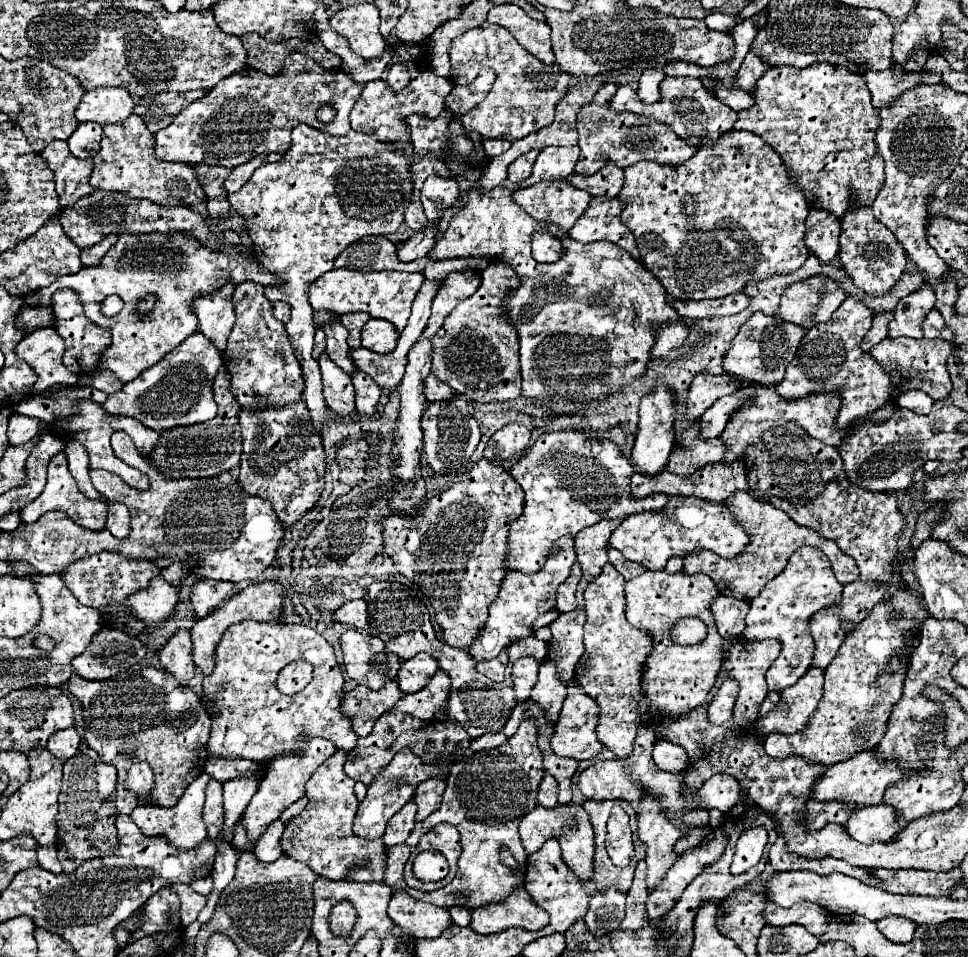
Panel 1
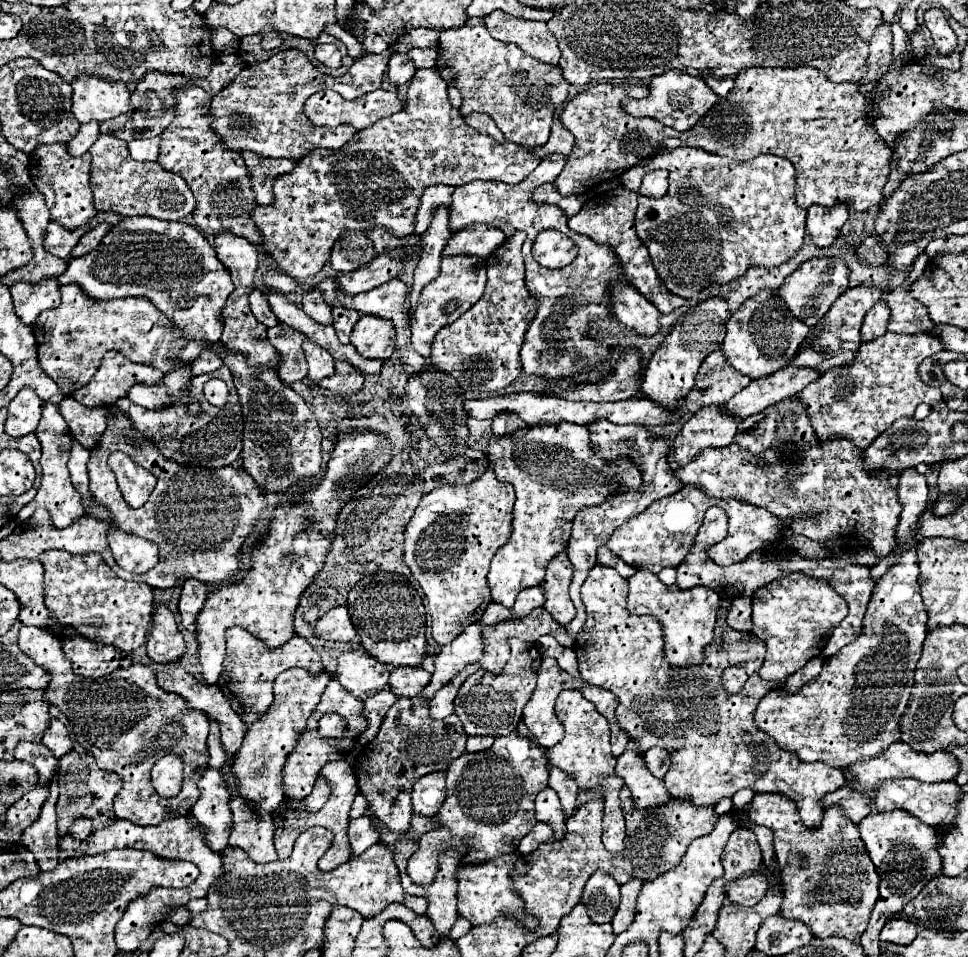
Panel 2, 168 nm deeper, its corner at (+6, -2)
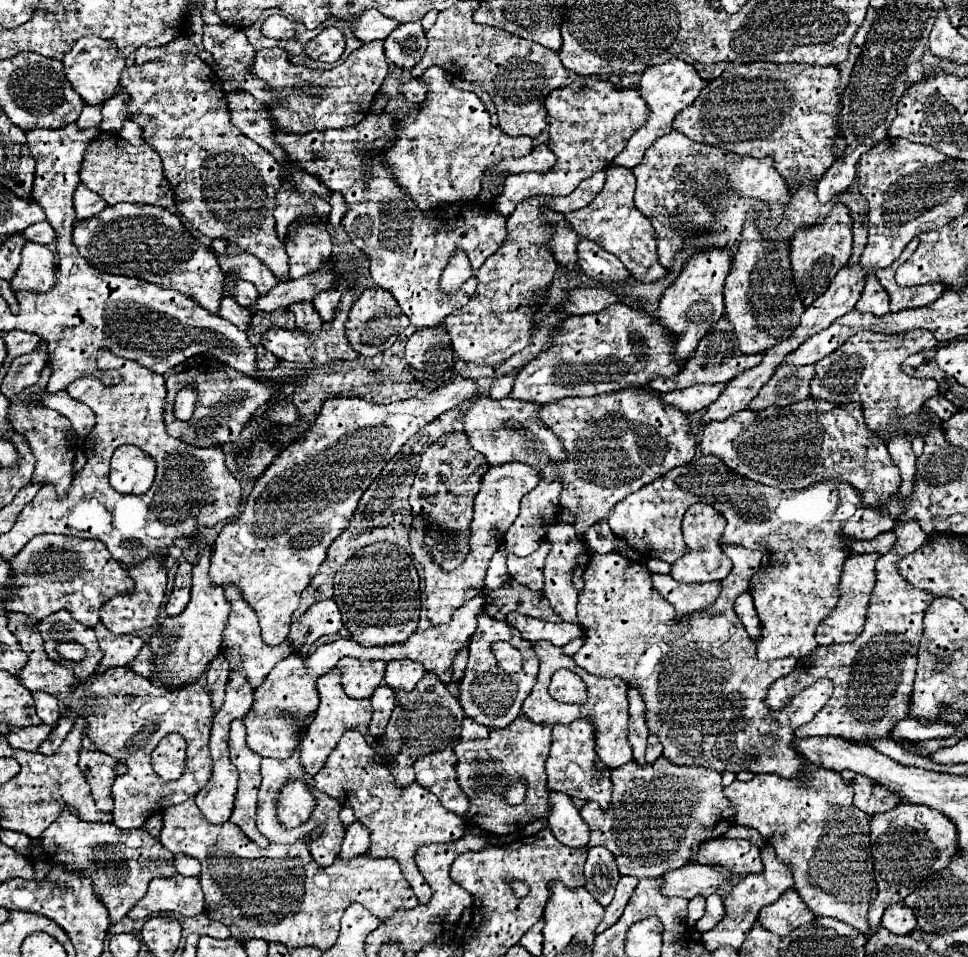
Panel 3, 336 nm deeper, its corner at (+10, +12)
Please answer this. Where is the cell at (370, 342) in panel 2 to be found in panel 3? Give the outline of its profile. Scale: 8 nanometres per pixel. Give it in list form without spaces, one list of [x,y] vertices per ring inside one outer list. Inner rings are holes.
[[[366,289],[362,291],[362,295],[354,301],[348,321],[346,321],[346,339],[350,341],[352,349],[358,355],[366,355],[366,357],[374,357],[382,351],[386,351],[396,337],[406,329],[408,325],[408,317],[402,313],[402,309],[398,307],[396,299],[384,291],[384,289]]]

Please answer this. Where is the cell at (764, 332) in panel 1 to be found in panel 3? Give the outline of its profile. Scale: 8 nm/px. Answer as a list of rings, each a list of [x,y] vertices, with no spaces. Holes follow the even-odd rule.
[[[756,215],[744,223],[738,253],[732,259],[732,271],[726,277],[724,307],[726,317],[734,325],[740,351],[746,355],[764,353],[772,345],[788,339],[792,329],[800,323],[804,305],[792,281],[788,241],[764,241],[756,227]]]

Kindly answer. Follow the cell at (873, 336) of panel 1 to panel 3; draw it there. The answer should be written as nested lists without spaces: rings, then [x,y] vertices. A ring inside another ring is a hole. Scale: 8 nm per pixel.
[[[870,277],[866,281],[866,287],[862,291],[860,301],[856,303],[856,309],[862,313],[872,313],[876,317],[888,313],[888,293],[882,289],[882,285],[876,281],[876,277]]]

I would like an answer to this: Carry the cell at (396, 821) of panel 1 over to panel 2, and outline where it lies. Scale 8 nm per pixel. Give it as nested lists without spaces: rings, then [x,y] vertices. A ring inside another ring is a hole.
[[[422,695],[404,699],[400,697],[388,711],[376,739],[362,749],[356,759],[356,779],[362,793],[368,797],[376,817],[396,833],[410,827],[412,817],[412,785],[434,771],[446,771],[448,765],[466,751],[468,735],[456,713],[446,719],[432,719],[428,713],[430,701]]]

